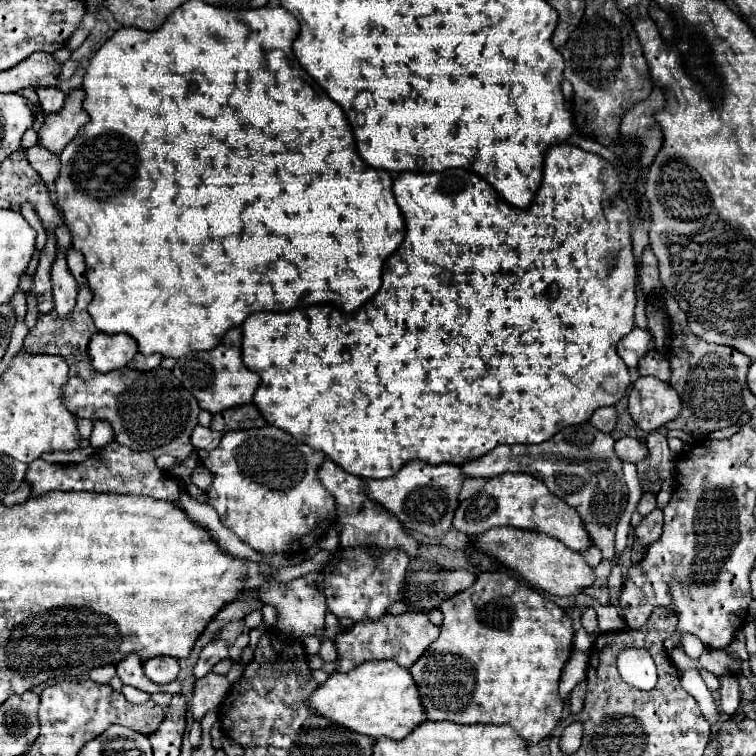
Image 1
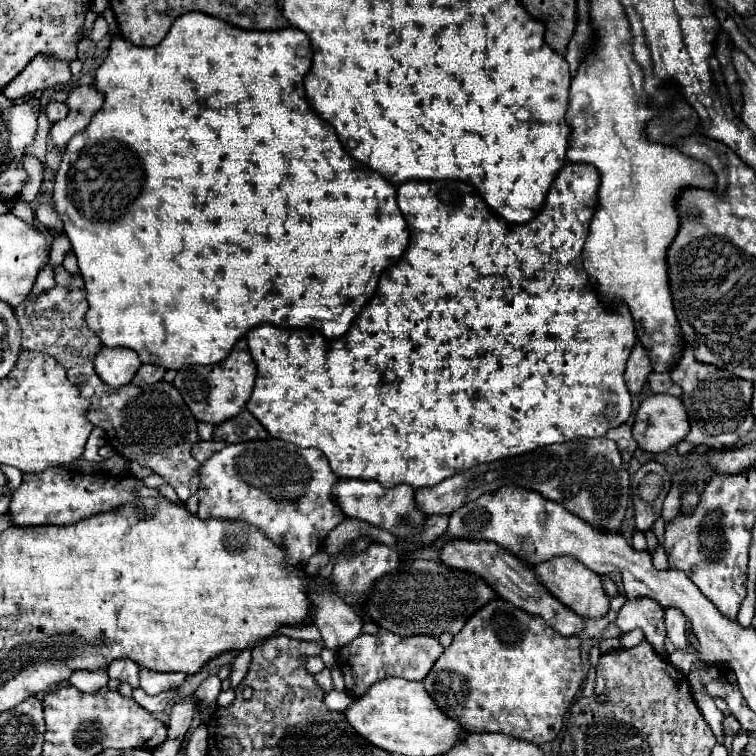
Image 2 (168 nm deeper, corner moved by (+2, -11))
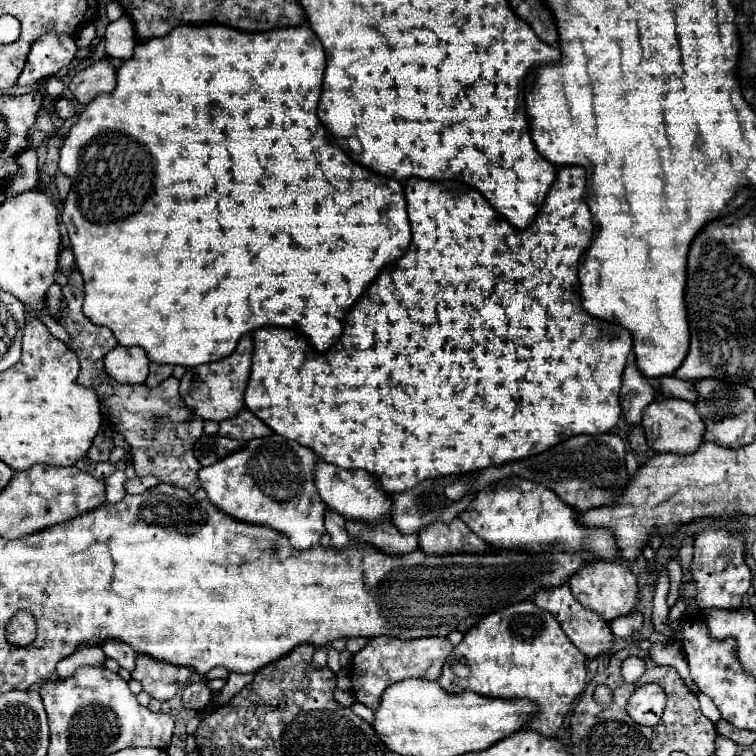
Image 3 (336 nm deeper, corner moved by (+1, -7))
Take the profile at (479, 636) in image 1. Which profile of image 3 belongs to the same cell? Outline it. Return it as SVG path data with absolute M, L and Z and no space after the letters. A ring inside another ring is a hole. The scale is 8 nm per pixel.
M517 602L499 612L485 616L479 624L475 624L475 628L465 632L461 644L453 648L451 656L443 666L443 672L439 676L439 686L451 694L461 694L463 690L471 690L489 698L529 700L533 706L539 708L537 714L545 726L527 726L527 728L543 736L555 736L563 726L563 718L569 712L571 704L585 688L585 676L587 676L585 660L587 656L569 642L569 638L565 636L565 632L561 630L559 622L551 612L537 608L533 602Z

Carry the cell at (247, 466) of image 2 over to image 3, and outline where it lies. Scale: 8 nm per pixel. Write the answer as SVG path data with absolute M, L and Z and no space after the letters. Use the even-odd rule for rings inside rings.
M271 434L267 438L249 440L239 452L231 452L227 460L201 468L199 482L209 502L225 514L283 532L293 548L305 550L319 544L325 534L325 504L319 500L313 480L317 462L319 456L315 456L311 448Z

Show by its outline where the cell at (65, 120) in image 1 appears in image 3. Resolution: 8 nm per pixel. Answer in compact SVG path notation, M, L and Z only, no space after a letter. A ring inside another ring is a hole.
M101 60L81 72L71 80L69 90L73 92L77 102L91 102L97 94L111 92L115 88L115 68L109 64L109 60Z

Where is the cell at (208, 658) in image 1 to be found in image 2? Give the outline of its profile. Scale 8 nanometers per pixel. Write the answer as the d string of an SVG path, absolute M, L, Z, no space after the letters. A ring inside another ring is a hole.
M136 688L136 690L132 692L132 698L134 698L144 710L148 710L148 712L162 712L162 710L168 706L170 698L174 698L174 696L176 696L176 690L164 692L164 694L158 694L158 696L148 696L148 694L144 694L140 688Z

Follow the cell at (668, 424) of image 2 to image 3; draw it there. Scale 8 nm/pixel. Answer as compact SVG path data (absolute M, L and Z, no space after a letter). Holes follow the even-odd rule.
M659 398L651 402L643 412L641 426L645 430L649 448L653 448L655 452L683 452L683 454L691 454L699 448L705 430L705 424L695 412L695 406L687 400L675 400L675 398Z

